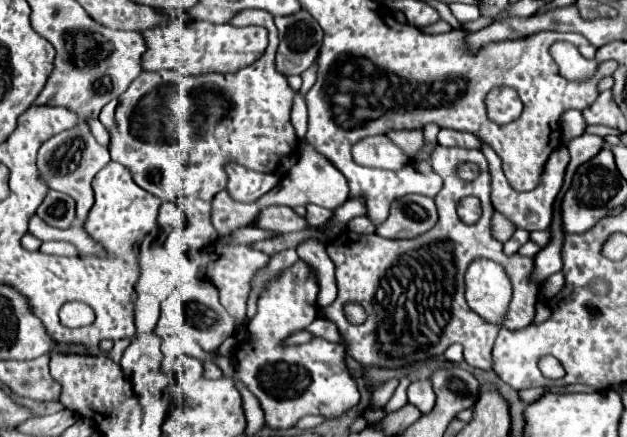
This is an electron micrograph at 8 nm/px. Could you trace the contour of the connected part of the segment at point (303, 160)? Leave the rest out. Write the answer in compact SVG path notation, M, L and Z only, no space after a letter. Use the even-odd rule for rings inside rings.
M301 140L301 158L297 160L297 164L289 170L289 174L267 194L263 194L259 200L251 202L251 204L239 204L229 196L229 222L235 226L239 224L251 224L257 218L257 212L273 206L273 204L285 204L285 206L307 206L307 204L317 204L329 210L339 208L345 200L349 198L349 186L345 176L333 166L329 164L329 160L323 160L323 156L317 156L317 152L313 148L309 148L305 144L305 140Z

